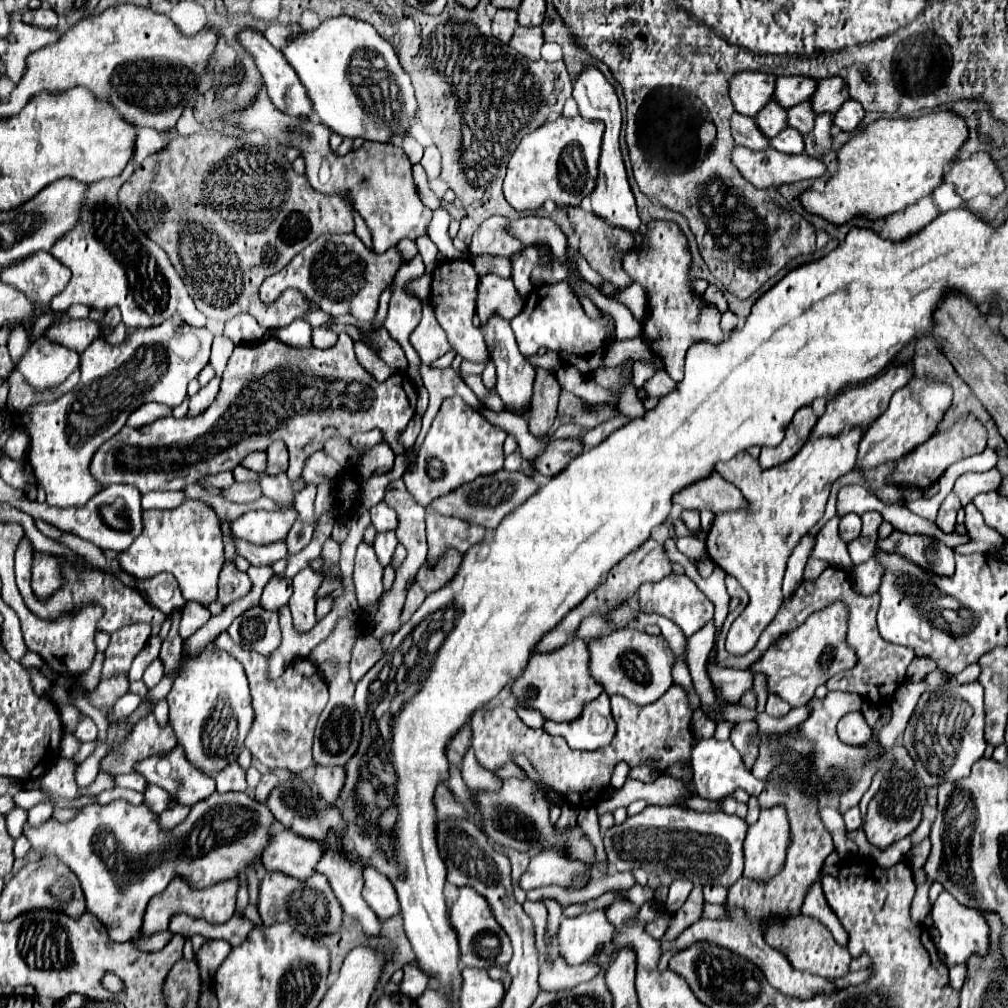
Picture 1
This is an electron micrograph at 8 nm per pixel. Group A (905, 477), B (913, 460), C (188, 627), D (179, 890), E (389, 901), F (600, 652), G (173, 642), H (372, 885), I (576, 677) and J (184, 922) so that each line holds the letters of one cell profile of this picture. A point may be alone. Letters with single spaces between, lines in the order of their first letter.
A B
C
D
E H
F
G
I
J

